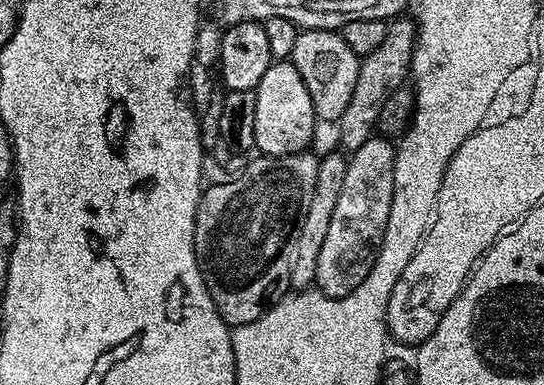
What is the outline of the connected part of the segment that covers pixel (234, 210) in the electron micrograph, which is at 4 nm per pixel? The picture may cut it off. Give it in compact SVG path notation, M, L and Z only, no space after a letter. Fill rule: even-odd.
M303 151L283 157L255 156L255 161L251 160L240 176L219 180L219 185L211 189L209 186L198 200L194 216L196 263L220 315L231 327L260 319L269 306L287 296L300 223L304 223L304 215L308 212L308 203L312 203L312 191L316 187L319 158L312 154Z

